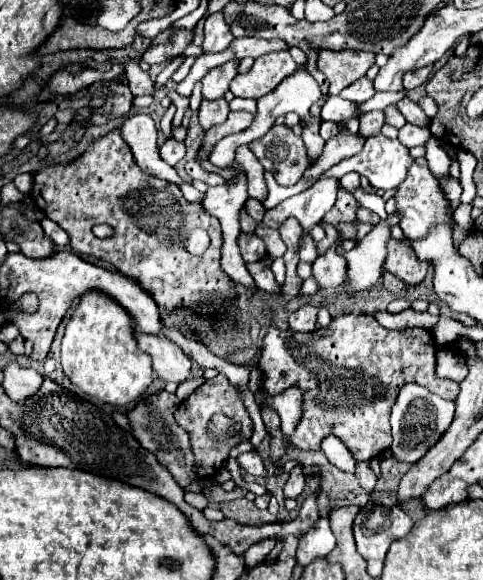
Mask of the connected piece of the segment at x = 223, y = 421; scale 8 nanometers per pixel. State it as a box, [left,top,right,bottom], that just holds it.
[174,375,252,477]

